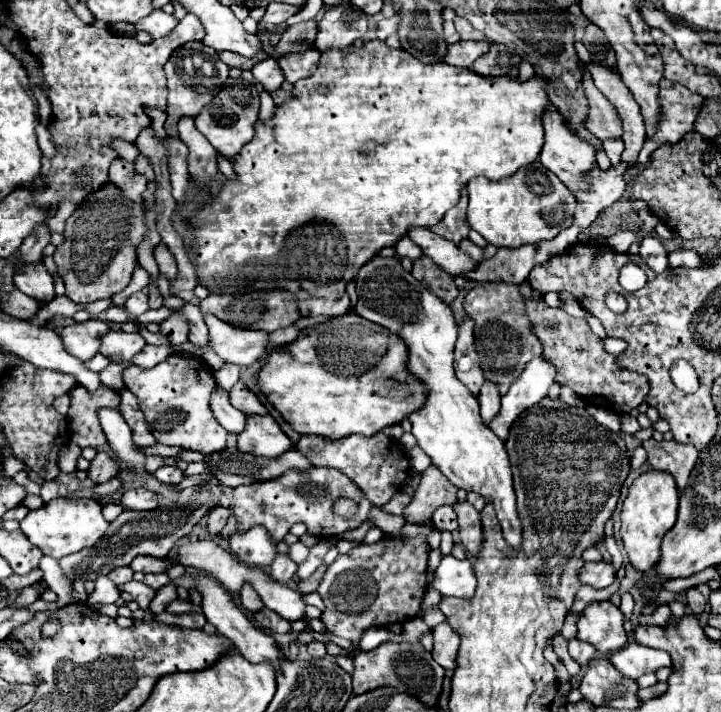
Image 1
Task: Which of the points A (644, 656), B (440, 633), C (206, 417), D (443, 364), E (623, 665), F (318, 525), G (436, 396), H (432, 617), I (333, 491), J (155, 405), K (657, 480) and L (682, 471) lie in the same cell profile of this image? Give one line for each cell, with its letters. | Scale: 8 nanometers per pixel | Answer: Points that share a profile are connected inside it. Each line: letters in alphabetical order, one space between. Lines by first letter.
A E
B
C J
D G
F I
H
K
L

